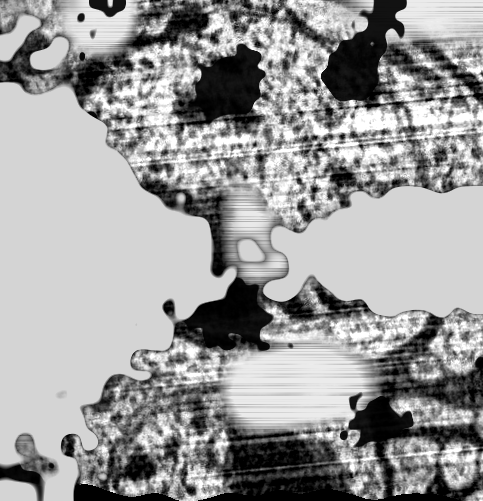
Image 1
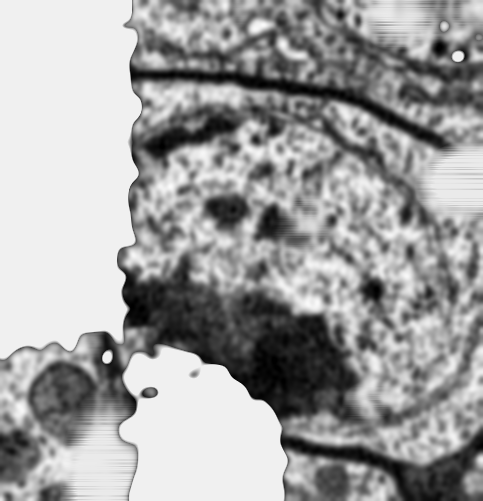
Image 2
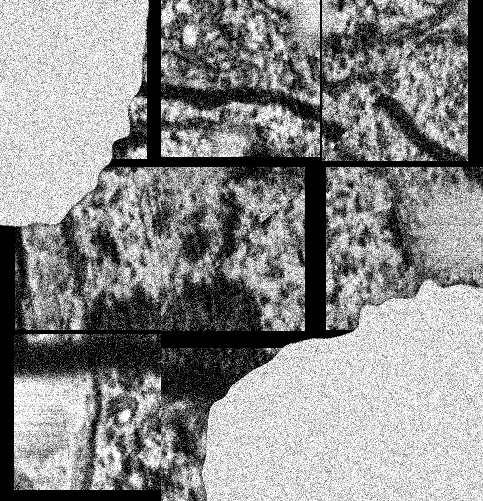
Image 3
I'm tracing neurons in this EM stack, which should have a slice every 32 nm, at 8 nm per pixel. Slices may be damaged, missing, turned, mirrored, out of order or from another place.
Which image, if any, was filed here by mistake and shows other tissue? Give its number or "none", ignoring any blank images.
none

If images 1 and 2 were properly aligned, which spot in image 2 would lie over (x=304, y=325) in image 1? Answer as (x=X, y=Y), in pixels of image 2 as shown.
(x=356, y=432)

